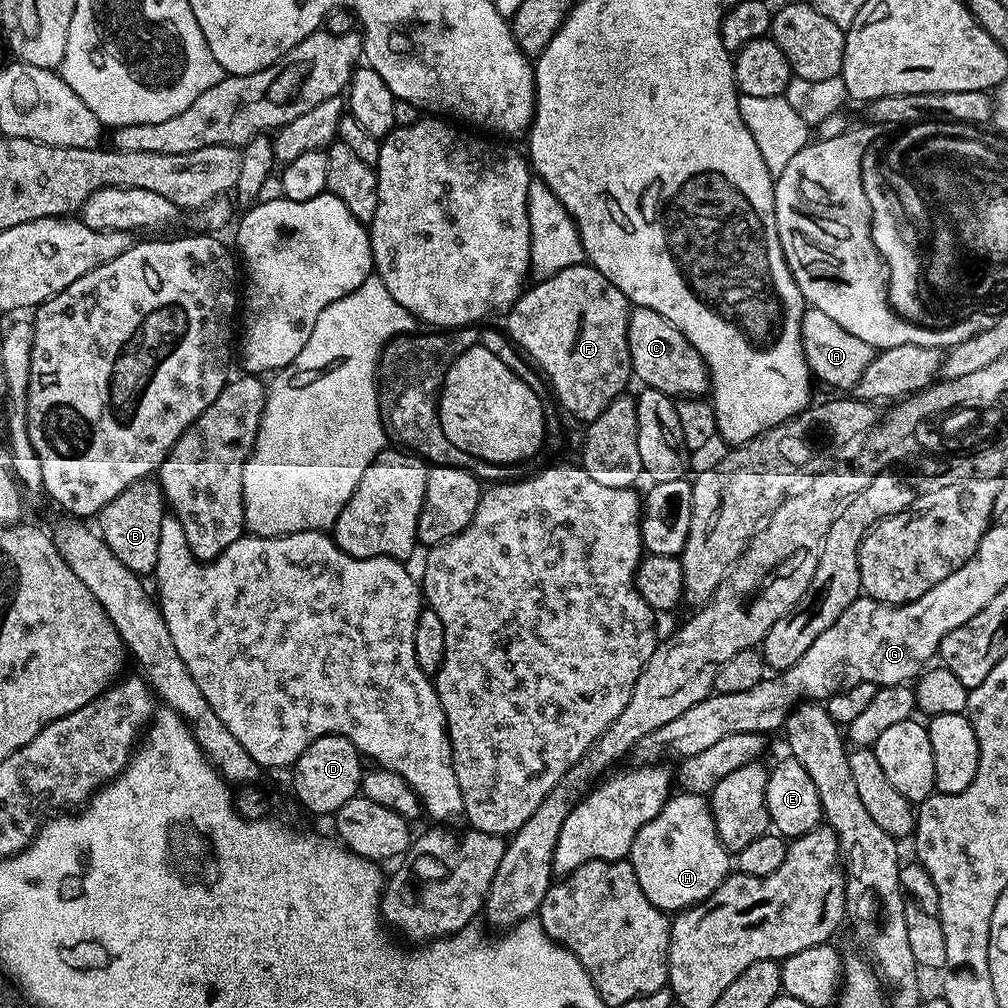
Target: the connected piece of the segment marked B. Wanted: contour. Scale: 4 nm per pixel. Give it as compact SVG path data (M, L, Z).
M144 482L132 485L132 500L109 504L102 513L104 521L98 527L100 539L106 542L106 546L110 546L110 550L114 550L114 558L118 558L122 566L134 570L141 578L151 577L155 570L155 563L158 562L158 538L161 535L162 518L166 513L166 501L159 483L152 482L149 488L146 485Z

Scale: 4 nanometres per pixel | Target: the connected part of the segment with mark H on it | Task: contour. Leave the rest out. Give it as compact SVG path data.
M689 792L669 795L668 801L662 806L660 813L654 818L650 818L650 822L646 822L646 826L642 826L642 830L638 830L632 843L630 863L634 874L638 874L638 886L642 886L642 894L646 894L646 898L650 898L650 902L654 902L654 906L658 906L666 914L675 914L684 911L685 908L693 908L695 904L701 904L707 896L714 894L714 890L718 890L720 883L730 874L730 853L718 838L718 830L714 826L714 818L712 817L711 803L705 797L695 796Z

